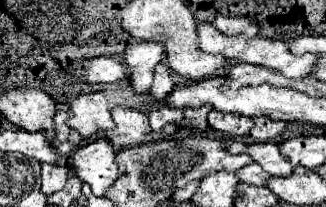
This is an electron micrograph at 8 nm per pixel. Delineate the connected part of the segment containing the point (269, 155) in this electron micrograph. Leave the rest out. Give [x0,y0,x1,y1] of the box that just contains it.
[244,142,294,176]

